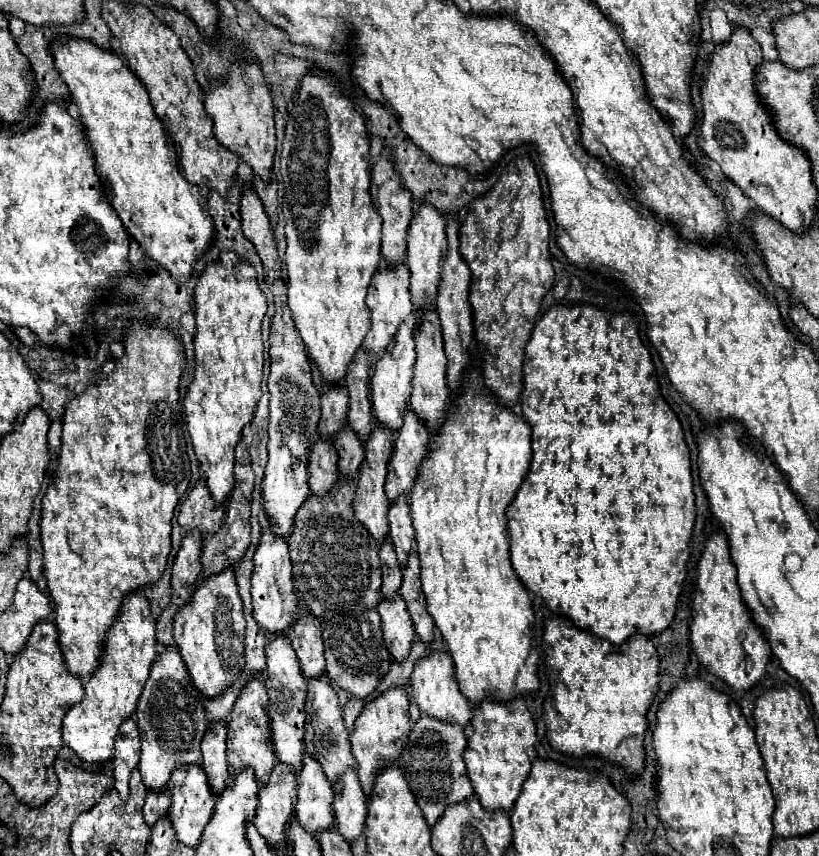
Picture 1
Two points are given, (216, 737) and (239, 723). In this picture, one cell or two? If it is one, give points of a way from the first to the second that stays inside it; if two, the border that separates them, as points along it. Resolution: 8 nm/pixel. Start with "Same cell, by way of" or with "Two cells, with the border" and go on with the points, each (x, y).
Two cells, with the border (226, 723), (228, 730), (226, 739), (227, 760), (229, 763), (229, 770), (232, 773)

